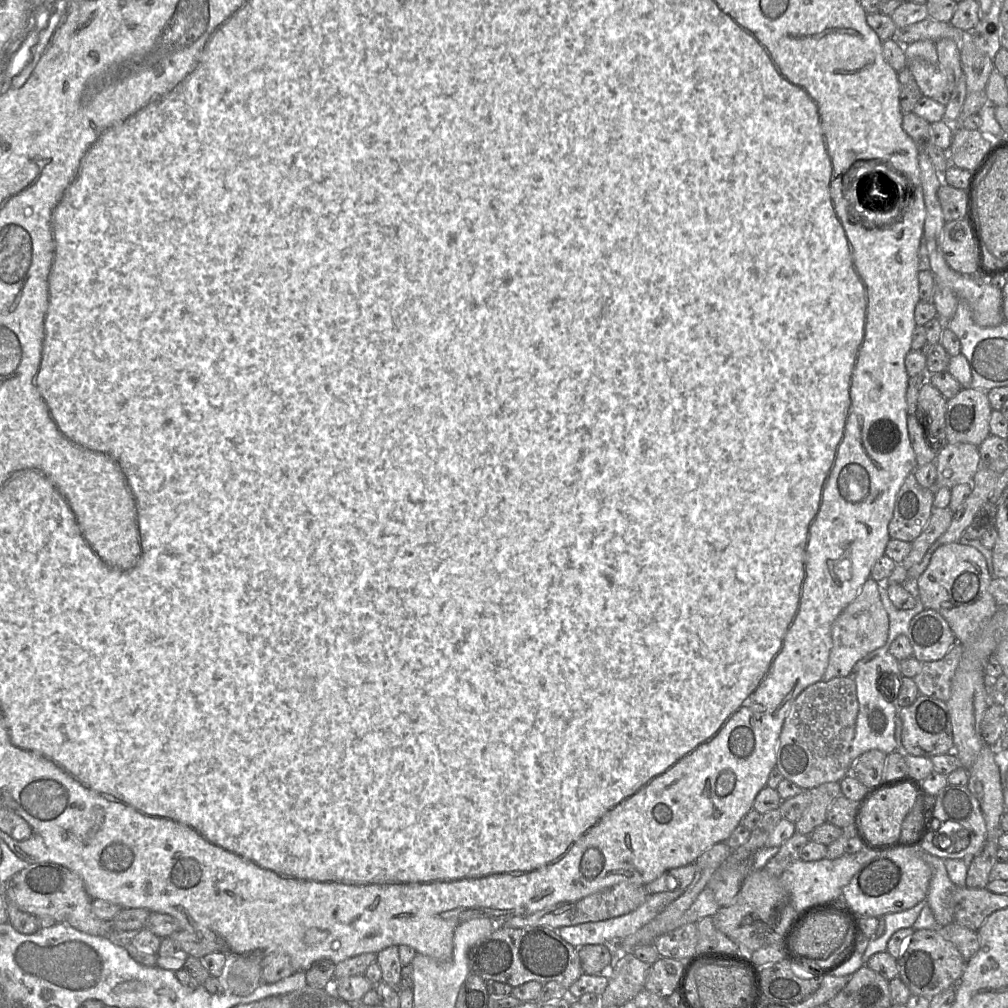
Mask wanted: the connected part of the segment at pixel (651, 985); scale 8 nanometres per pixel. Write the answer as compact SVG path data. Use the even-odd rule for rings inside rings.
M659 957L650 966L644 988L660 997L667 998L677 991L684 969L684 960Z

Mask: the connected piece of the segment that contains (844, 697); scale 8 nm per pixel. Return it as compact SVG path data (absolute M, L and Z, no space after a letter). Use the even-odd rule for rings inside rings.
M852 676L821 680L804 690L791 705L780 733L776 767L783 777L803 790L811 790L851 774L850 747L858 710Z

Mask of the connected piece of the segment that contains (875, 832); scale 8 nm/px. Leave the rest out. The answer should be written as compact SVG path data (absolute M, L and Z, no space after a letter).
M909 783L879 791L864 806L861 827L872 843L900 838L908 811L919 797L919 789Z

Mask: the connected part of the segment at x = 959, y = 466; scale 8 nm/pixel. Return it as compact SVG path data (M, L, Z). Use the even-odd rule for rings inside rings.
M947 443L937 452L936 482L928 488L935 494L940 487L949 489L962 483L972 483L979 468L980 454L977 446L969 443Z

